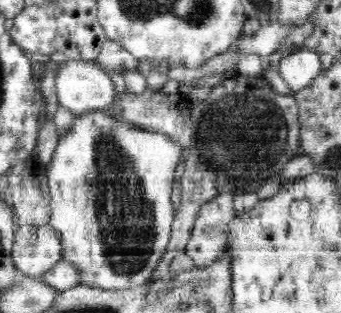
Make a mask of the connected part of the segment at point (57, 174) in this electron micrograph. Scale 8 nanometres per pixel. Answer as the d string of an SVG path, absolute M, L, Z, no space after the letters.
M92 111L91 113L82 113L76 116L68 132L59 138L52 160L47 165L46 176L51 196L49 225L52 226L58 234L58 238L60 238L62 259L72 264L73 268L76 268L77 278L79 278L77 284L92 289L104 289L105 291L124 291L148 281L154 268L160 262L160 258L164 256L168 244L170 244L172 222L174 222L175 216L171 194L172 188L174 188L174 172L176 172L180 156L181 146L167 134L121 122L121 120L107 114L106 111Z

